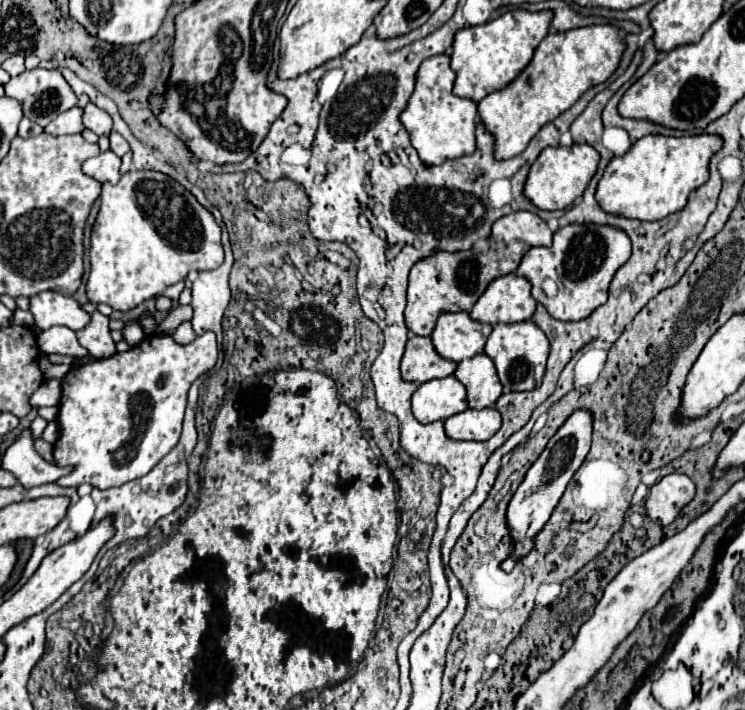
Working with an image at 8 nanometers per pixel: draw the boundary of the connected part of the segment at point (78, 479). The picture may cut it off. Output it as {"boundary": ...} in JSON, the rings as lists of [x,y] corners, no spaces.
{"boundary":[[[213,332],[197,336],[191,344],[179,346],[171,336],[147,336],[141,344],[129,352],[117,352],[111,358],[89,360],[77,368],[71,368],[61,380],[63,396],[59,402],[59,438],[53,444],[55,466],[73,466],[71,474],[57,480],[59,486],[91,484],[93,488],[107,490],[145,476],[171,448],[175,448],[183,410],[187,404],[187,390],[203,372],[211,370],[217,362],[217,340]]]}

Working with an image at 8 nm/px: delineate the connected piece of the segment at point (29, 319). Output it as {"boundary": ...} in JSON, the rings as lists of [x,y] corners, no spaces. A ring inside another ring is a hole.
{"boundary":[[[16,309],[13,313],[13,322],[16,325],[30,327],[34,324],[34,318],[29,310]]]}

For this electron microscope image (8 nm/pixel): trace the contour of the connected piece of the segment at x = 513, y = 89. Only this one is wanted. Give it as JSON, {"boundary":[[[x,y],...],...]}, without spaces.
{"boundary":[[[611,24],[547,34],[537,46],[533,60],[517,78],[505,88],[487,94],[477,104],[479,118],[495,140],[495,160],[509,160],[521,154],[543,124],[571,108],[591,86],[605,82],[617,70],[623,50],[623,38],[619,38],[617,28]]]}

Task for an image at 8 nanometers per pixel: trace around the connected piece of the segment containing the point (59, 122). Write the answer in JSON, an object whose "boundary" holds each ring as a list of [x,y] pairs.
{"boundary":[[[71,108],[63,114],[59,114],[49,126],[45,126],[45,132],[53,134],[53,136],[63,136],[63,134],[77,134],[83,132],[83,124],[81,124],[81,108]]]}

